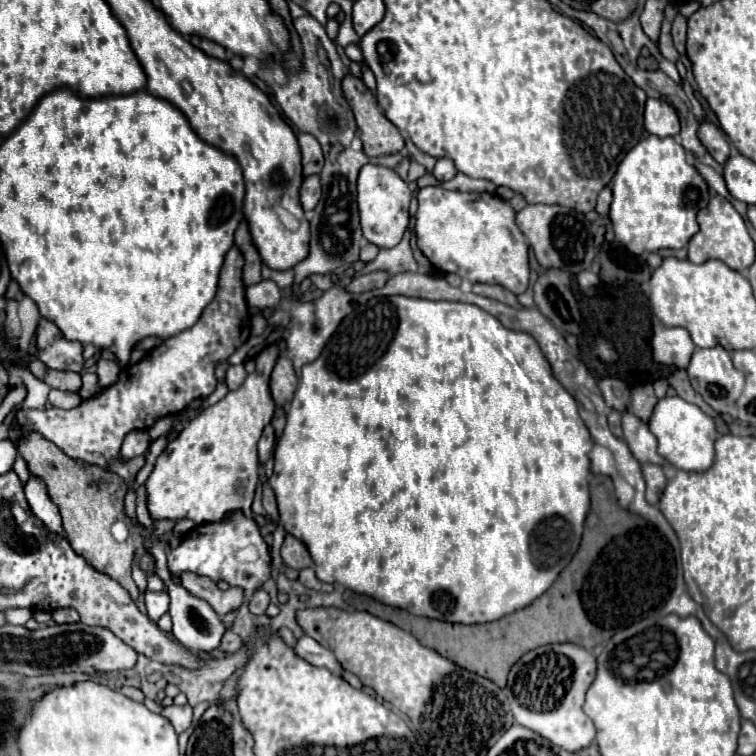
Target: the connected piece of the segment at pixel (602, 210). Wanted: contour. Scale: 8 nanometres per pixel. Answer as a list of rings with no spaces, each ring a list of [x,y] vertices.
[[[606,186],[606,188],[600,192],[600,196],[598,196],[596,212],[598,212],[600,216],[606,216],[606,214],[608,214],[608,210],[610,210],[610,202],[612,202],[612,190]]]

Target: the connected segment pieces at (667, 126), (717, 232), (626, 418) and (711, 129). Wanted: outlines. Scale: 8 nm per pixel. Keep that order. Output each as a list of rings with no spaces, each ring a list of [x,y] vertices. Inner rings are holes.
[[[656,98],[646,100],[646,110],[644,110],[644,128],[648,134],[666,138],[666,136],[676,136],[680,132],[680,122],[676,116],[676,110]]]
[[[712,196],[708,206],[698,212],[698,224],[700,230],[690,238],[688,244],[688,260],[694,264],[702,264],[704,260],[718,258],[724,264],[728,264],[732,270],[744,270],[752,266],[754,260],[754,242],[748,234],[748,228],[742,220],[742,216],[734,210],[734,206],[722,198],[722,196]]]
[[[626,410],[622,412],[622,430],[624,440],[632,448],[632,454],[636,456],[638,462],[652,462],[664,466],[664,460],[660,460],[660,454],[656,452],[656,436],[652,436],[644,420]]]
[[[700,122],[700,126],[698,126],[698,138],[706,146],[706,150],[710,152],[710,156],[718,164],[724,164],[724,160],[730,156],[730,144],[728,144],[724,132],[718,126],[714,126],[712,122]]]

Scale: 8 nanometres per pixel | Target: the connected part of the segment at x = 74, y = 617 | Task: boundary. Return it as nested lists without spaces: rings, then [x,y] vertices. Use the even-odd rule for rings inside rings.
[[[58,608],[52,612],[52,618],[56,624],[66,624],[66,622],[78,622],[80,614],[74,608]]]

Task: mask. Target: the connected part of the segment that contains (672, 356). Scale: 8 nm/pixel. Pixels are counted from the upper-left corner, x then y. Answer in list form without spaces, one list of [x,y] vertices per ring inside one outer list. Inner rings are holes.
[[[654,324],[652,354],[656,362],[676,368],[688,368],[694,350],[696,344],[684,328],[666,328],[662,324]]]

